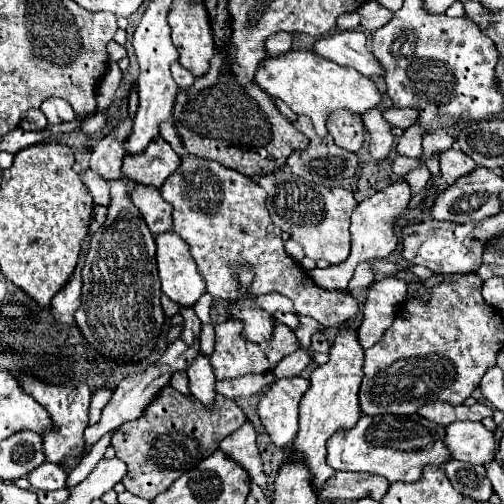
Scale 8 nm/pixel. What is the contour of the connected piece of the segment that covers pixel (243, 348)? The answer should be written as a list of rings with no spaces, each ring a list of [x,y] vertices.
[[[234,319],[216,323],[214,331],[216,331],[216,343],[214,343],[214,353],[212,353],[212,369],[214,369],[216,379],[234,379],[234,377],[242,377],[248,373],[268,373],[286,355],[292,355],[300,347],[294,331],[282,323],[276,323],[274,337],[272,337],[272,341],[268,341],[268,345],[256,345],[256,343],[242,339],[240,337],[242,323],[234,321]]]

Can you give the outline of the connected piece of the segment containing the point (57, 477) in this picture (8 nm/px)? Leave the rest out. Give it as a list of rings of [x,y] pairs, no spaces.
[[[44,461],[38,469],[30,471],[26,479],[34,489],[44,489],[44,491],[56,491],[66,485],[66,473],[58,469],[56,463],[50,461]]]

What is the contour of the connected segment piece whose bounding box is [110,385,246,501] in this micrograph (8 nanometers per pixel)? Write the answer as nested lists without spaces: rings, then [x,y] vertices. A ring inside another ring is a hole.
[[[172,385],[162,387],[138,419],[114,429],[110,445],[116,449],[116,457],[128,467],[122,485],[132,495],[152,501],[178,477],[194,469],[202,457],[214,453],[220,441],[244,423],[246,415],[228,397],[216,395],[214,403],[202,405],[194,395],[182,395]]]

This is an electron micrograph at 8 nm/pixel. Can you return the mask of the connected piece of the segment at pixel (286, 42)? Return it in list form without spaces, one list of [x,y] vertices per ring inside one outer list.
[[[276,33],[276,37],[270,37],[266,41],[266,53],[268,53],[268,57],[276,57],[280,53],[290,51],[296,37],[298,37],[296,33]]]

